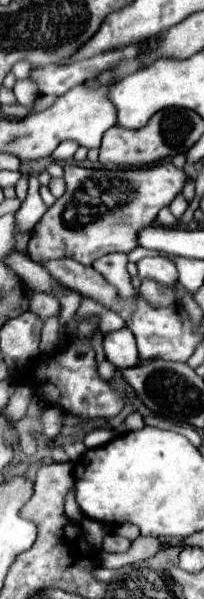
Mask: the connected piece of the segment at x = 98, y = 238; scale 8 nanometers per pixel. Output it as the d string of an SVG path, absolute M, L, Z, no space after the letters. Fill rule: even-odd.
M170 162L148 170L108 170L64 166L66 192L54 202L34 226L36 234L28 242L28 256L34 262L72 258L92 266L108 252L130 252L136 248L136 230L154 222L158 210L180 194L186 174Z

